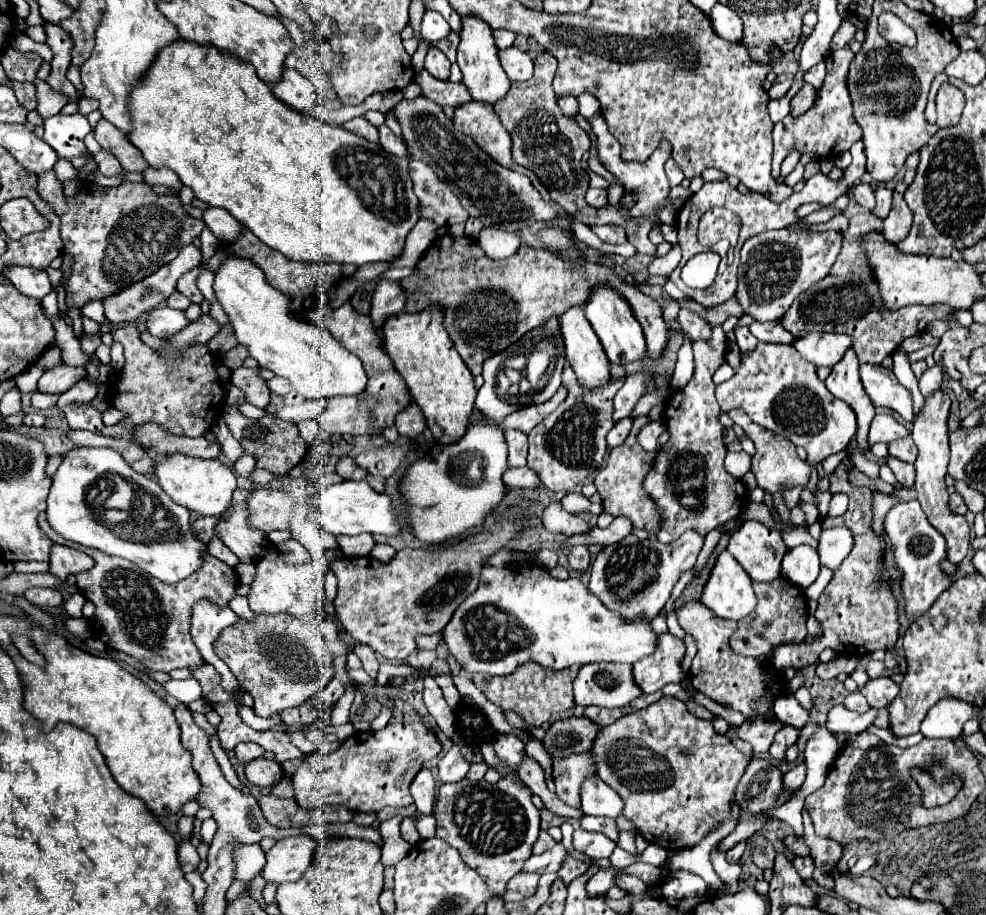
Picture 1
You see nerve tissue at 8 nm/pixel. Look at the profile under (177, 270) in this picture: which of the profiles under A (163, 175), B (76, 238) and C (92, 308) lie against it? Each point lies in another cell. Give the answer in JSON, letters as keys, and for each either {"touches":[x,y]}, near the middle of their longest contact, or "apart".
{"A":"apart","B":{"touches":[149,275]},"C":{"touches":[104,312]}}

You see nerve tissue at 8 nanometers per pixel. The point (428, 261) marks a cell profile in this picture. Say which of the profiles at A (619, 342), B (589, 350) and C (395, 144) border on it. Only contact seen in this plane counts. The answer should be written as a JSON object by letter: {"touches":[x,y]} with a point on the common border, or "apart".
{"A":{"touches":[628,305]},"B":{"touches":[572,308]},"C":"apart"}

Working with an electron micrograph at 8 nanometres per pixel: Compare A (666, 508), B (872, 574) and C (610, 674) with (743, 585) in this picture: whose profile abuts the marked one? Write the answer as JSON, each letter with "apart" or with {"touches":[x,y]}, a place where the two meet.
{"A":"apart","B":"apart","C":"apart"}

